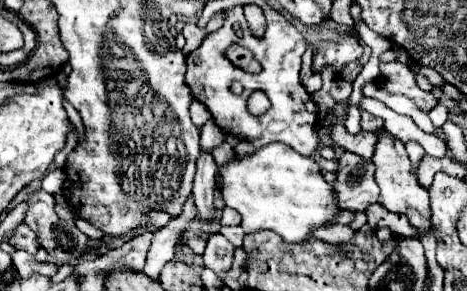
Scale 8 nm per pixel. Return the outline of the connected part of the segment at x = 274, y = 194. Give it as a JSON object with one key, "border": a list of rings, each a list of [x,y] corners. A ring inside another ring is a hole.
{"border":[[[267,144],[253,154],[235,154],[217,172],[217,184],[225,206],[241,214],[245,232],[273,230],[285,242],[303,242],[317,226],[327,226],[339,214],[331,184],[319,172],[313,158],[297,154],[287,144]]]}

